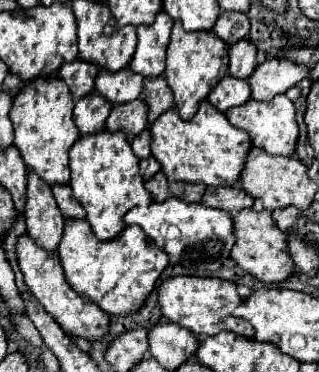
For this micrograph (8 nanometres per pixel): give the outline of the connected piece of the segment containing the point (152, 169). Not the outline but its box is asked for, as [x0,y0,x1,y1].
[139,157,161,181]

